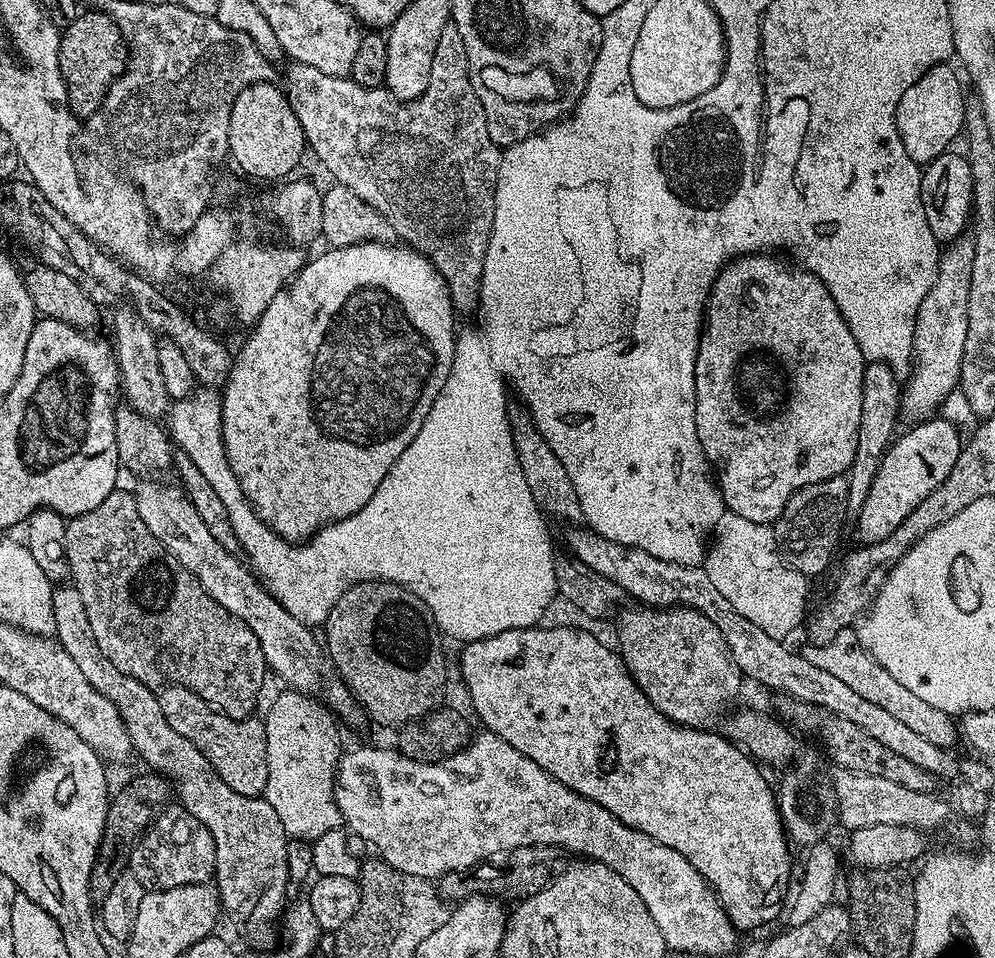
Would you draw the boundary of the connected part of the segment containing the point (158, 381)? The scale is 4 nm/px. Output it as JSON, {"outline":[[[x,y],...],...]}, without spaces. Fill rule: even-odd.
{"outline":[[[138,314],[120,316],[116,320],[116,340],[114,351],[120,367],[122,390],[128,394],[127,403],[138,414],[149,418],[160,418],[170,408],[170,399],[166,390],[165,379],[162,378],[162,368],[158,364],[160,344],[156,340],[157,333]]]}

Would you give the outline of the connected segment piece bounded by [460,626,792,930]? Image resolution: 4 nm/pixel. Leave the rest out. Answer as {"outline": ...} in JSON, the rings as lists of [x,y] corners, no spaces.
{"outline":[[[544,627],[515,628],[481,640],[470,640],[463,645],[464,653],[460,656],[460,676],[468,687],[468,696],[472,699],[472,708],[476,711],[477,718],[484,723],[481,725],[487,731],[498,734],[506,742],[510,742],[514,750],[522,750],[526,758],[538,762],[542,770],[558,778],[558,782],[570,786],[570,790],[585,793],[594,802],[606,806],[606,810],[610,810],[610,814],[626,822],[626,826],[634,830],[642,830],[642,834],[662,842],[662,846],[670,846],[678,850],[678,854],[682,854],[682,858],[686,858],[686,862],[690,862],[690,866],[694,866],[698,874],[708,879],[720,899],[720,904],[737,930],[760,928],[763,924],[770,923],[779,914],[780,903],[784,900],[784,891],[792,880],[792,856],[788,853],[790,841],[784,830],[784,821],[780,818],[777,793],[768,785],[767,778],[760,773],[761,765],[719,731],[686,728],[664,716],[650,702],[644,689],[638,687],[619,651],[615,647],[607,648],[594,633],[583,632],[580,628]]]}

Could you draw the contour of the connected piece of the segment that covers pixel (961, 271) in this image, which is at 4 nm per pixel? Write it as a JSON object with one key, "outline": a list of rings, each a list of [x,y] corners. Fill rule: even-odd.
{"outline":[[[972,238],[951,241],[941,251],[938,274],[930,294],[918,308],[914,328],[914,359],[910,375],[902,388],[902,412],[919,422],[931,417],[932,412],[951,392],[957,391],[962,370],[962,350],[966,350],[966,326],[968,325],[968,295],[970,272],[974,262],[975,242]]]}

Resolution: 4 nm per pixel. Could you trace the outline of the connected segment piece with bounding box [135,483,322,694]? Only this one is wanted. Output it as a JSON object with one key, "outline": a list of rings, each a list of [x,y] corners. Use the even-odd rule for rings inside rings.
{"outline":[[[148,484],[141,492],[135,493],[138,514],[142,522],[146,522],[150,534],[154,534],[165,550],[179,564],[186,566],[194,578],[198,578],[210,598],[214,598],[224,610],[254,630],[254,638],[258,638],[262,646],[269,669],[273,673],[276,671],[289,689],[315,693],[315,688],[320,684],[320,664],[316,661],[316,655],[322,652],[322,646],[313,638],[313,629],[291,616],[287,607],[276,601],[255,571],[237,553],[220,545],[218,538],[206,530],[206,522],[202,522],[187,492],[183,487],[173,484]]]}

